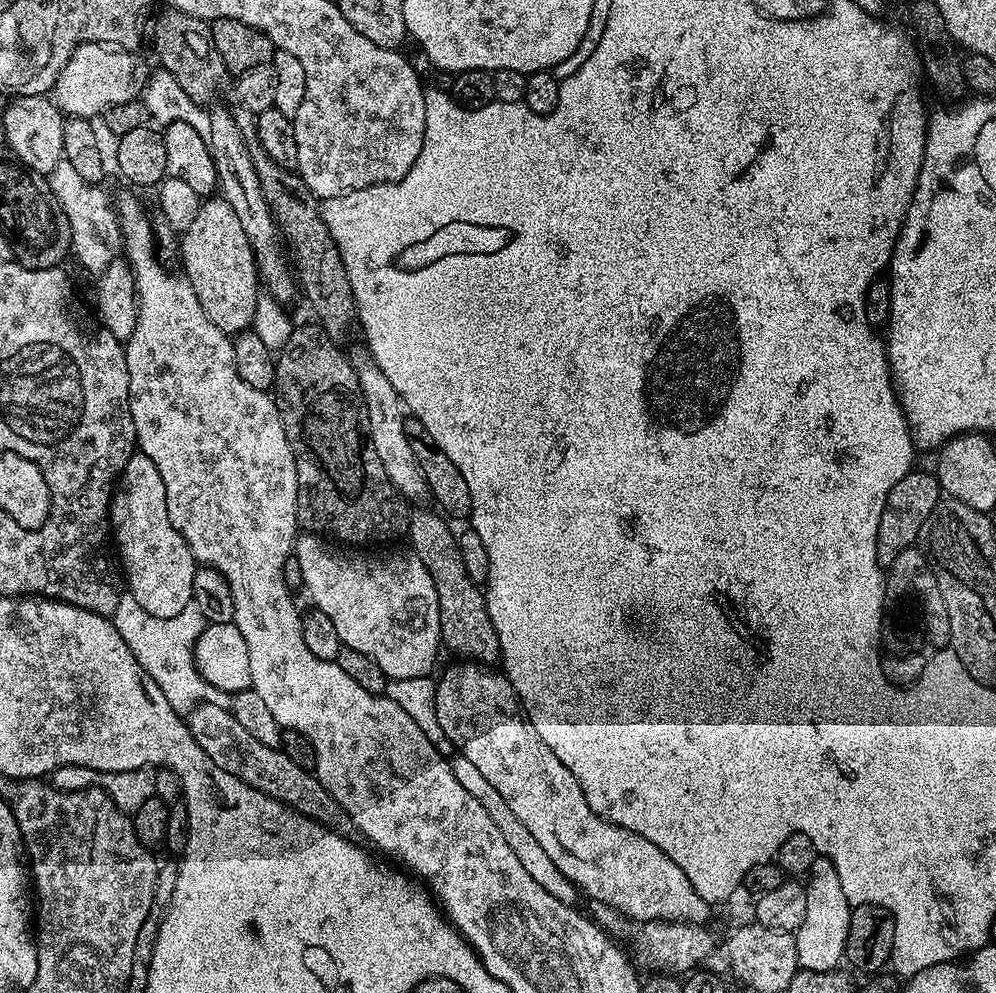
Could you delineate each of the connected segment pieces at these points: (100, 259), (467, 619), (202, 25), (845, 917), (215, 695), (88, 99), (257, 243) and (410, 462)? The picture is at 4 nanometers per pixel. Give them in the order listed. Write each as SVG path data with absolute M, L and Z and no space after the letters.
M66 159L60 160L58 166L54 166L54 170L47 173L47 177L50 190L54 190L54 198L58 198L58 206L62 206L62 210L66 214L66 222L70 222L71 255L77 256L81 266L86 271L92 272L91 274L104 272L106 266L110 266L118 259L124 246L124 235L120 229L120 219L116 216L113 197L108 197L108 192L104 186L91 184L86 182L86 178L81 178L74 170L74 166L70 166L70 162Z
M428 506L411 513L408 518L408 530L406 540L409 540L411 552L426 566L430 579L434 582L434 590L438 590L438 610L440 611L440 639L443 647L452 652L457 652L459 659L464 662L472 661L481 666L492 666L500 659L500 647L498 646L498 634L494 630L494 622L490 622L488 607L484 601L484 588L477 581L470 578L466 570L466 562L462 562L460 542L457 533L452 533L453 525L439 511Z
M165 7L163 11L160 17L159 15L155 17L150 28L150 44L152 40L152 48L160 59L159 67L165 72L174 74L182 90L186 90L186 94L195 104L211 105L219 97L216 95L219 94L220 87L230 80L230 73L214 46L211 23L180 12L176 8Z
M819 855L806 877L807 890L806 917L802 926L794 934L801 969L810 971L835 971L843 961L852 905L839 885L837 868L826 856Z
M129 592L121 593L118 606L112 615L112 621L122 640L126 642L139 664L170 702L173 711L179 716L186 716L197 705L209 702L220 707L229 707L231 697L221 693L212 683L207 683L195 665L197 640L205 626L205 619L196 604L190 603L182 613L174 618L155 619L152 614L142 610L138 600Z
M80 44L62 66L52 86L51 101L65 117L82 116L96 118L114 106L130 102L141 95L145 73L140 73L131 51L107 44Z
M220 102L211 105L208 111L206 139L208 149L212 151L214 158L219 195L233 208L234 214L238 214L238 222L242 222L242 230L246 230L246 238L250 238L250 246L256 256L259 283L267 295L272 296L281 304L286 304L294 294L297 295L298 286L292 275L289 261L285 253L283 256L280 250L278 226L274 221L272 209L268 206L268 199L262 194L262 182L254 170L254 162L250 158L246 142L238 130L236 117L231 107L223 108Z
M365 358L355 361L360 394L364 398L364 419L368 430L368 437L374 446L374 454L378 454L378 462L382 462L382 470L386 470L386 478L402 493L409 502L424 502L429 499L428 483L422 474L422 466L418 466L418 458L414 458L414 450L410 450L410 442L406 438L404 421L406 409L400 395L390 386L390 378L382 374L375 360Z

